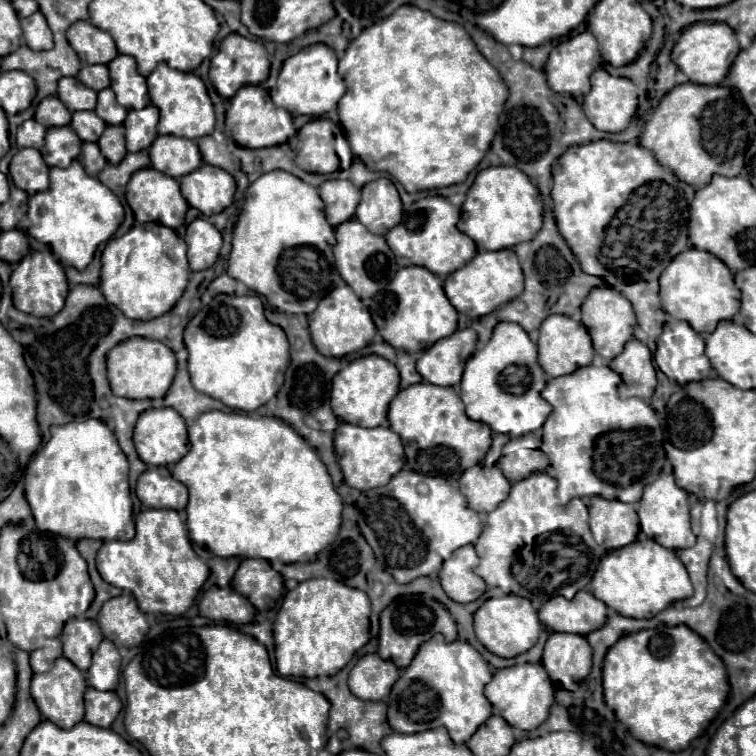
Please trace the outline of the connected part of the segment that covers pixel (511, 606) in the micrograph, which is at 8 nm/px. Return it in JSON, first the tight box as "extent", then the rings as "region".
{"extent":[475,596,541,658],"region":[[[501,596],[501,598],[489,598],[477,612],[475,612],[475,634],[477,640],[495,656],[501,658],[515,658],[523,652],[527,652],[539,638],[541,622],[537,616],[537,610],[531,606],[529,600],[521,596]]]}

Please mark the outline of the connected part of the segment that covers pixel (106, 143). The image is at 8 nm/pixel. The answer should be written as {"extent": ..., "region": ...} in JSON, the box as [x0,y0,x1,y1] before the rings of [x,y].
{"extent":[97,126,127,164],"region":[[[107,126],[101,140],[97,142],[103,156],[109,160],[109,164],[119,164],[127,150],[125,150],[125,128],[123,126]]]}

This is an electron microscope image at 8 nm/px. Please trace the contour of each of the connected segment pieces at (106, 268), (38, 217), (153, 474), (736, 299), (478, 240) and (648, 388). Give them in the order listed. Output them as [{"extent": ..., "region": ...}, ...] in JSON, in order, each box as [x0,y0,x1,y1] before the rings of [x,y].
[{"extent":[101,224,189,320],"region":[[[137,224],[127,234],[109,240],[101,254],[101,292],[131,320],[151,320],[169,312],[189,282],[187,244],[163,224]]]},{"extent":[27,160,125,270],"region":[[[77,160],[69,168],[51,168],[49,178],[51,184],[47,190],[29,196],[27,218],[31,226],[27,234],[47,244],[61,264],[83,270],[93,260],[97,246],[115,234],[125,218],[125,210],[119,198],[99,178],[89,176]]]},{"extent":[135,468,187,510],"region":[[[147,468],[135,488],[137,498],[149,508],[183,510],[187,504],[187,488],[175,480],[165,468]]]},{"extent":[661,248,741,334],"region":[[[689,248],[681,256],[673,258],[673,264],[665,268],[661,282],[661,306],[677,320],[689,322],[689,326],[701,334],[711,334],[719,322],[731,320],[741,306],[741,296],[733,282],[733,274],[713,254]]]},{"extent":[461,166,543,250],"region":[[[491,166],[477,174],[461,208],[461,232],[471,236],[477,248],[503,250],[519,242],[531,240],[541,230],[543,200],[537,186],[525,172],[513,166]]]},{"extent":[609,338,657,400],"region":[[[635,338],[629,340],[625,350],[615,356],[609,366],[625,376],[625,384],[621,384],[621,396],[639,396],[643,400],[651,400],[657,386],[657,376],[651,352],[643,342]]]}]

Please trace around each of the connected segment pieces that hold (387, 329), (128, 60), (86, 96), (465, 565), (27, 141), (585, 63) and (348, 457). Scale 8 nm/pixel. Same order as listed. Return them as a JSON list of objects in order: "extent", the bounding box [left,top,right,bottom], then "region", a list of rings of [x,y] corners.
[{"extent":[371,266,457,352],"region":[[[407,266],[397,272],[391,284],[371,300],[371,316],[387,344],[405,352],[423,352],[437,340],[457,330],[457,310],[449,304],[441,280],[421,266]]]},{"extent":[109,56,149,110],"region":[[[117,56],[113,62],[109,62],[109,74],[111,74],[111,90],[117,96],[117,102],[125,106],[127,110],[145,108],[149,104],[147,96],[147,82],[137,72],[135,60],[131,56]]]},{"extent":[57,78,97,112],"region":[[[61,78],[57,96],[71,112],[95,110],[95,104],[97,104],[97,92],[91,88],[85,88],[77,78]]]},{"extent":[439,544,487,602],"region":[[[469,544],[465,548],[459,548],[451,554],[449,560],[445,560],[439,580],[445,590],[445,594],[455,602],[473,602],[487,590],[485,580],[475,572],[479,564],[479,556],[475,554],[475,548]]]},{"extent":[17,120,45,148],"region":[[[27,120],[17,130],[17,146],[19,148],[41,148],[45,142],[45,126],[37,124],[37,120]]]},{"extent":[545,32,601,98],"region":[[[591,32],[575,34],[551,50],[545,64],[547,84],[573,98],[585,96],[591,88],[589,76],[601,64],[599,46]]]},{"extent":[335,422,407,490],"region":[[[341,422],[335,432],[335,454],[339,458],[345,482],[357,490],[371,490],[385,486],[407,462],[401,438],[391,428],[363,428]]]}]

